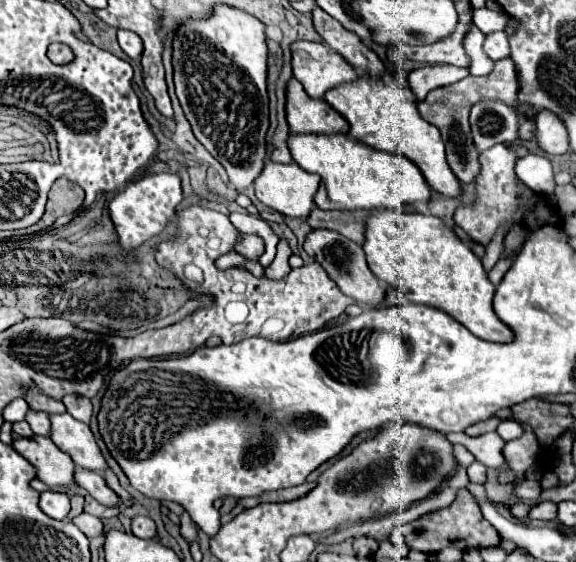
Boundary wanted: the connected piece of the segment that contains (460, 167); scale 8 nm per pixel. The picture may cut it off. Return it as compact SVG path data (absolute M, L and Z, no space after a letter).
M510 58L496 60L494 70L488 76L466 76L460 82L454 82L454 84L430 90L424 100L416 102L420 116L440 130L442 140L446 142L446 158L448 158L450 170L456 174L456 178L462 184L474 182L474 178L476 178L476 174L480 170L480 162L478 162L480 152L476 150L474 140L472 140L472 132L470 132L470 124L468 124L468 114L470 114L470 108L478 100L484 100L488 94L494 94L494 96L504 96L506 94L504 100L508 104L516 104L518 76L516 76L516 70L514 70L514 62Z

